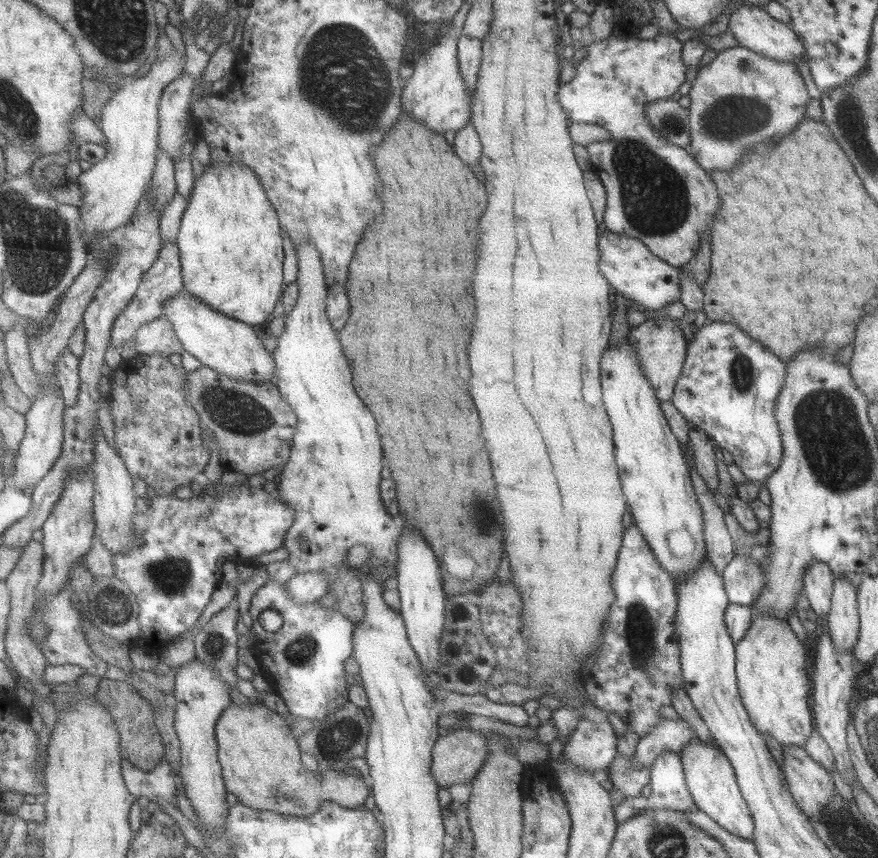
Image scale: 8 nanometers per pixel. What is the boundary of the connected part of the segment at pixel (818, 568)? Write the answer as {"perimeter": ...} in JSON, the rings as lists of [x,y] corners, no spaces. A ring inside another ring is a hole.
{"perimeter":[[[813,562],[804,574],[803,594],[819,618],[826,618],[831,611],[834,574],[824,562]]]}

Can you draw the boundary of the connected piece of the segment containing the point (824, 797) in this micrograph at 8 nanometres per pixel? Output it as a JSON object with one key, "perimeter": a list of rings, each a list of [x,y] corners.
{"perimeter":[[[784,746],[784,750],[783,770],[791,796],[802,813],[808,816],[810,820],[818,821],[822,819],[822,811],[825,807],[828,807],[830,799],[834,797],[834,791],[837,790],[830,772],[815,760],[812,760],[805,748]]]}

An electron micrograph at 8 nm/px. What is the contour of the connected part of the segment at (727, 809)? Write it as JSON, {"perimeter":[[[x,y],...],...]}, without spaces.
{"perimeter":[[[693,739],[680,752],[687,788],[695,803],[695,808],[712,818],[721,828],[752,841],[754,822],[745,798],[742,797],[737,776],[727,756],[716,748],[716,743],[708,744]]]}

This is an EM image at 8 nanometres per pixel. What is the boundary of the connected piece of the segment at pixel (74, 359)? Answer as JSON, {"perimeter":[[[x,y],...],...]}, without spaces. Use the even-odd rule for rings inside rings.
{"perimeter":[[[72,350],[66,351],[59,360],[57,374],[68,407],[76,406],[79,403],[83,390],[81,364],[82,359]]]}

